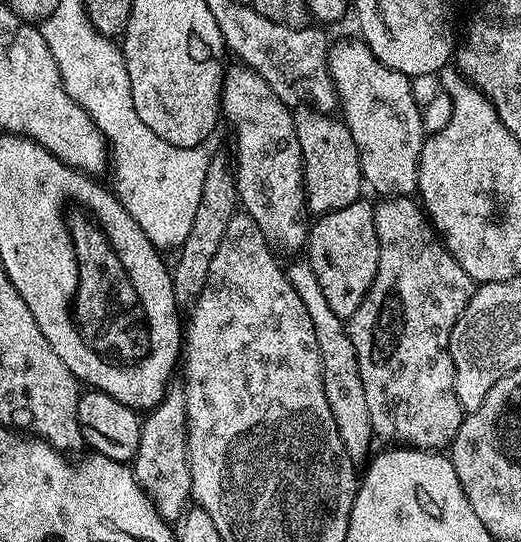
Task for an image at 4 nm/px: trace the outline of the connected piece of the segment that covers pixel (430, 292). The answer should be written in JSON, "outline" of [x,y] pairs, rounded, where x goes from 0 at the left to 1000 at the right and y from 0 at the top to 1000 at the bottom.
{"outline":[[[762,362],[735,365],[718,378],[720,423],[724,424],[724,446],[727,448],[727,482],[724,483],[724,506],[716,513],[704,548],[685,565],[685,572],[664,592],[666,614],[678,631],[678,646],[685,646],[685,675],[693,683],[693,712],[701,712],[701,742],[708,747],[708,771],[712,793],[722,806],[735,815],[756,815],[766,823],[783,827],[818,827],[821,830],[858,830],[873,814],[877,793],[885,786],[893,766],[885,742],[877,742],[877,720],[873,718],[873,685],[869,664],[858,640],[862,638],[862,616],[877,594],[881,581],[893,572],[896,559],[908,550],[916,520],[869,476],[869,469],[850,452],[843,441],[818,389],[795,367]]]}

